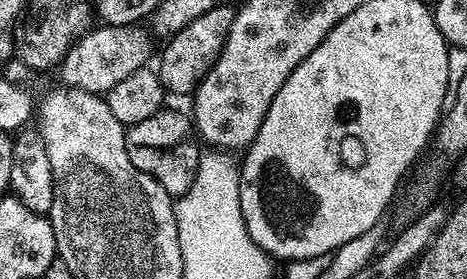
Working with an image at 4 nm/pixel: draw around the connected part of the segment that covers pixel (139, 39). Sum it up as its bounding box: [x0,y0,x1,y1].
[57,24,149,95]

